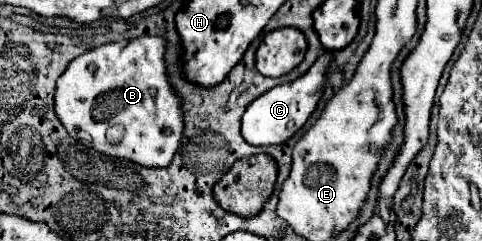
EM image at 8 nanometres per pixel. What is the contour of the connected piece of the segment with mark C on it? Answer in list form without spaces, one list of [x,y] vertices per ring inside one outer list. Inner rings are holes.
[[[324,52],[312,64],[310,72],[302,74],[294,82],[274,86],[272,90],[258,96],[242,116],[242,136],[246,138],[246,142],[252,146],[272,146],[272,144],[284,144],[288,138],[292,138],[306,124],[310,114],[316,110],[316,104],[326,88],[326,74],[330,62],[332,62],[332,52]]]

